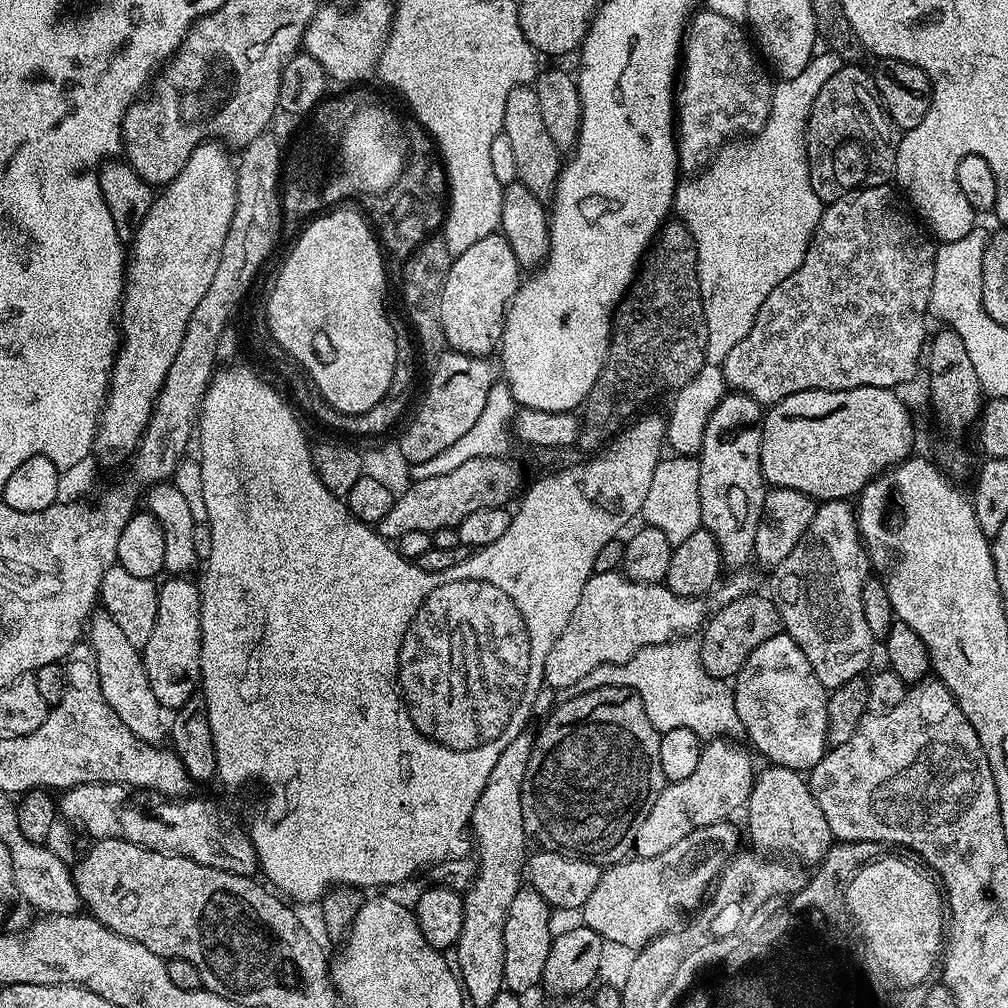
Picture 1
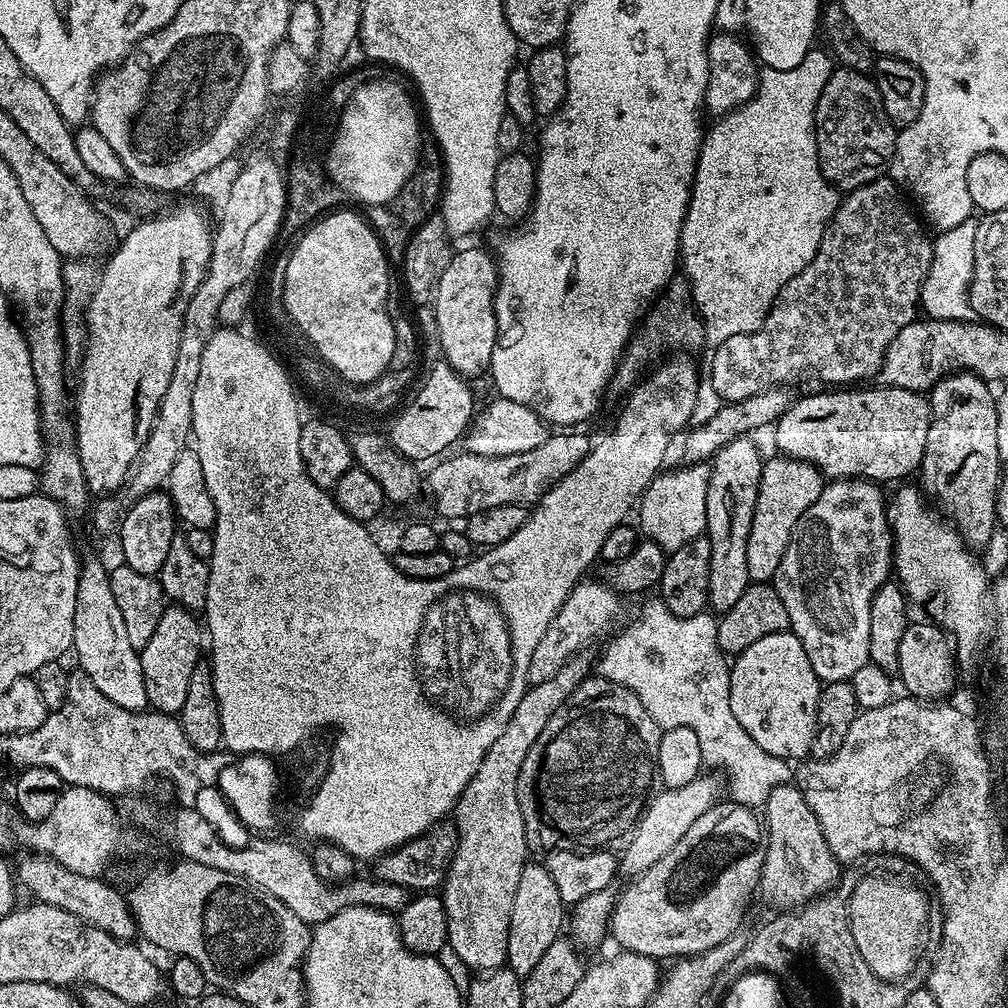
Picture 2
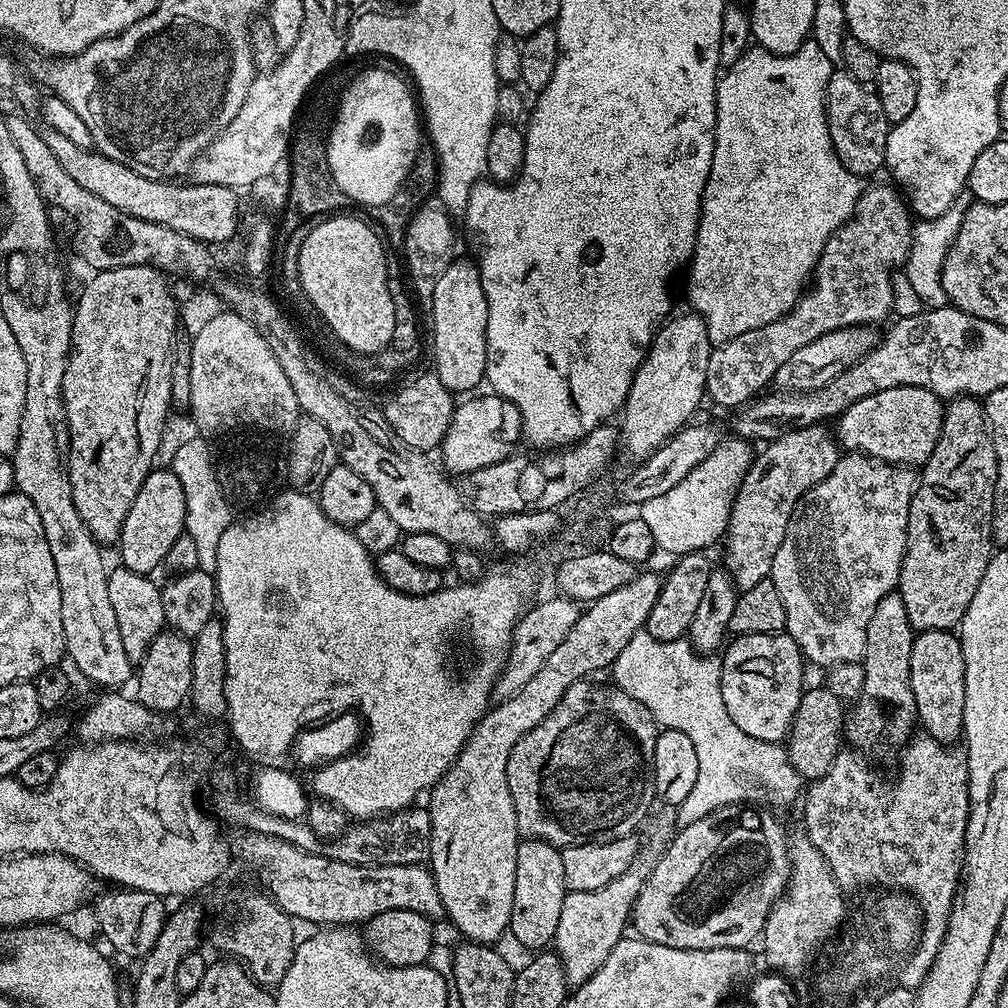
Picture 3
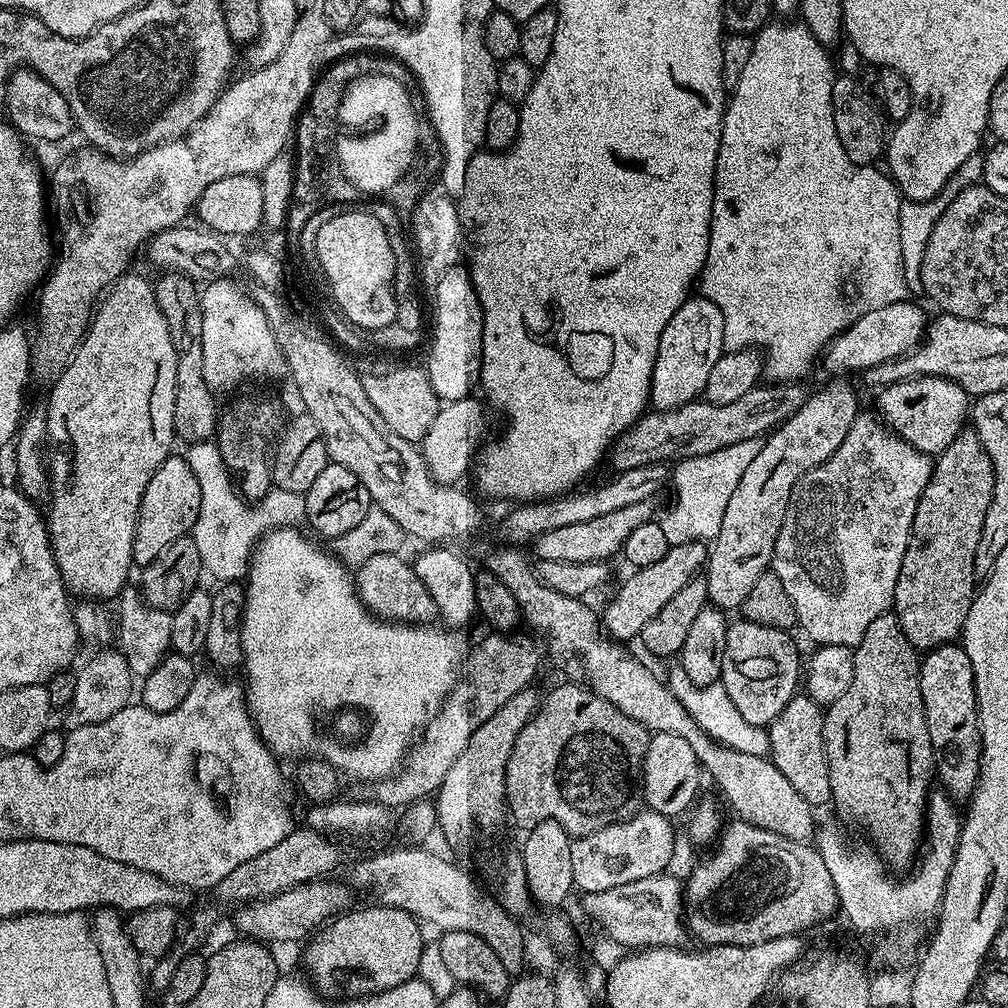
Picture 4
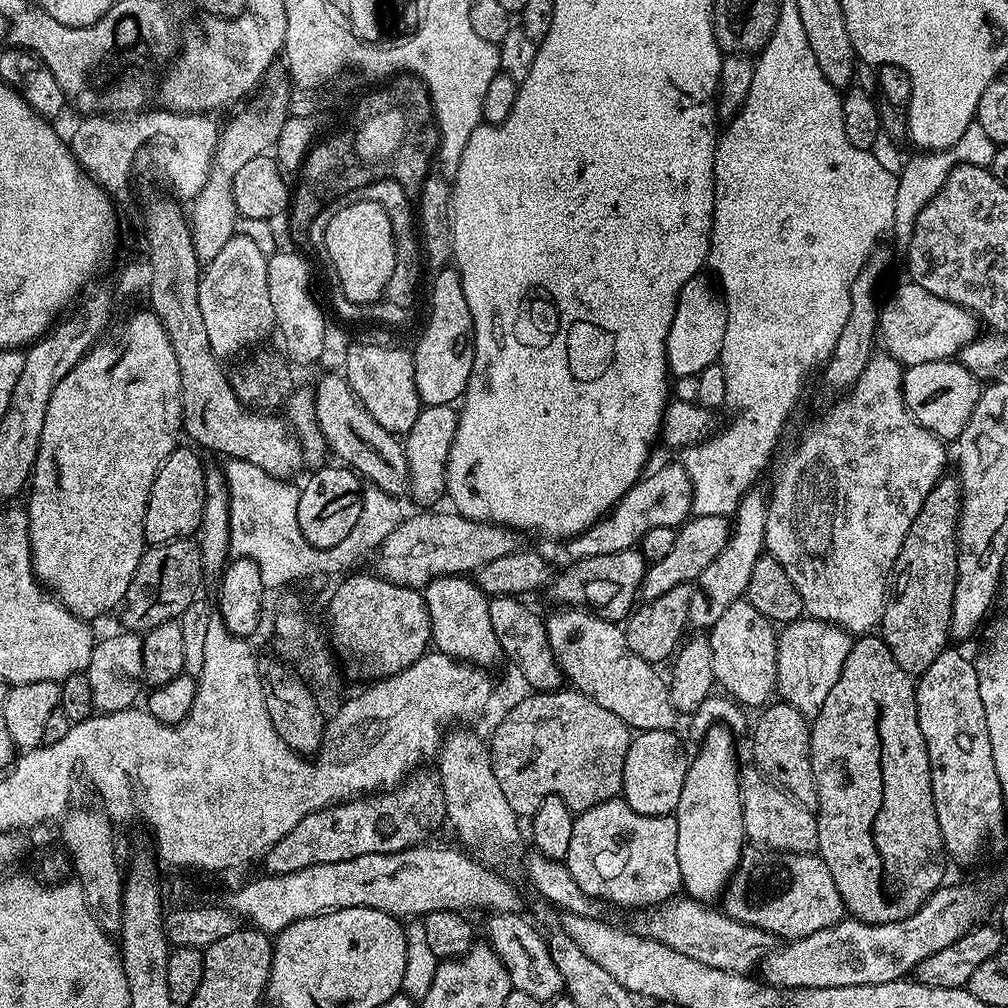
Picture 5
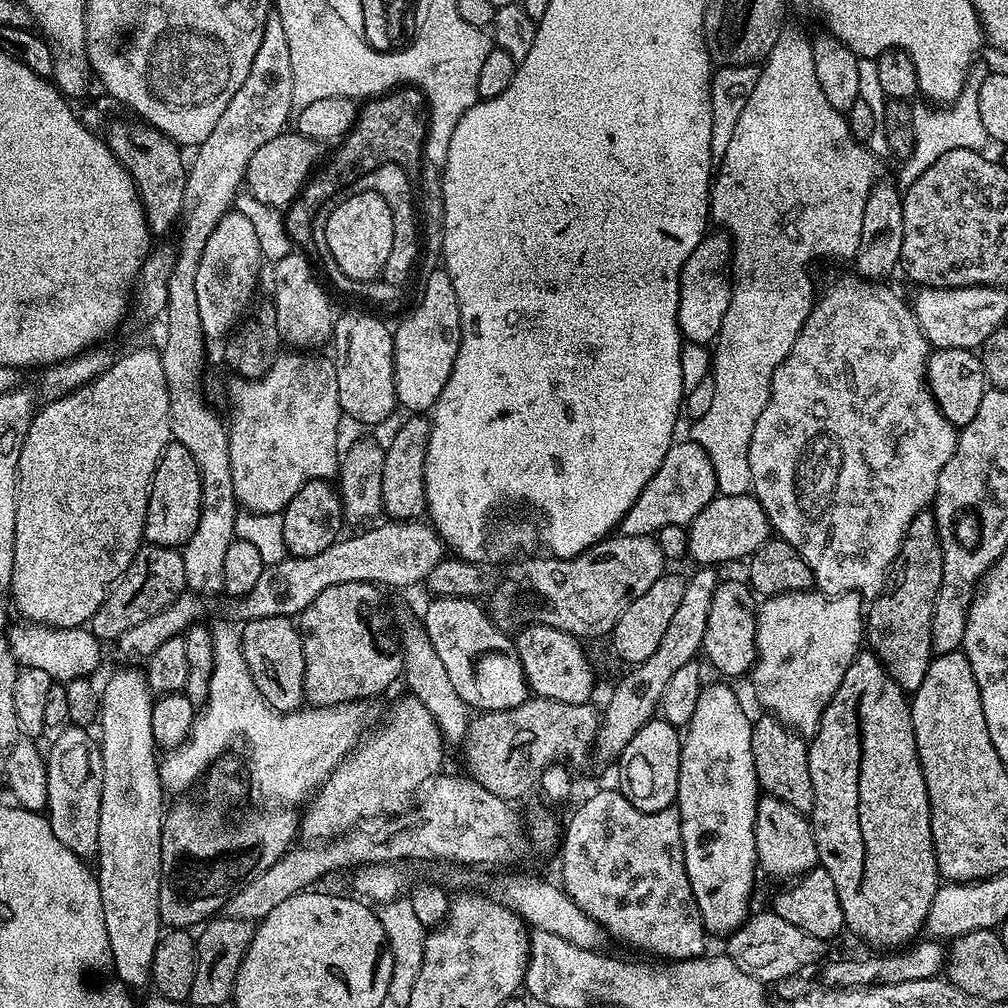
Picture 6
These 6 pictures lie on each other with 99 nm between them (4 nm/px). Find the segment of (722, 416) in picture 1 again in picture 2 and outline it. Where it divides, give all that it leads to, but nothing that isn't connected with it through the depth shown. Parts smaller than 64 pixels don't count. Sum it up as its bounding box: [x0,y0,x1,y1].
[706,435,764,614]

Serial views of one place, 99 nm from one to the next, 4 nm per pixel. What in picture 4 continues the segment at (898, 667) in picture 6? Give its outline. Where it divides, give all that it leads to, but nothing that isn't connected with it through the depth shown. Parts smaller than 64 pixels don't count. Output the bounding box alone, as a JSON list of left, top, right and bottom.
[892,430,993,650]

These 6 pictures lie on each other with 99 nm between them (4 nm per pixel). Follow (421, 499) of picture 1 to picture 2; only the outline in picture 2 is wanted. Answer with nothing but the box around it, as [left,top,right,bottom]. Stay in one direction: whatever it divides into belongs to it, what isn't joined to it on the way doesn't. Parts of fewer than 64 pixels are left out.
[428,430,593,522]

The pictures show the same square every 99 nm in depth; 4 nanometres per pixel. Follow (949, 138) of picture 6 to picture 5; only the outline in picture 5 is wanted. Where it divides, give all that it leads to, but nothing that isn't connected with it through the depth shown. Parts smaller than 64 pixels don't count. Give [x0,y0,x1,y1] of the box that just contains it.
[892,122,998,246]

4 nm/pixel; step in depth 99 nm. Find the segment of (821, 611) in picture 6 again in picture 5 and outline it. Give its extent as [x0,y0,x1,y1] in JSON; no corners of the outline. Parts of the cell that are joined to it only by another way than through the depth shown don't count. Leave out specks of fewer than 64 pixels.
[776,618,853,718]

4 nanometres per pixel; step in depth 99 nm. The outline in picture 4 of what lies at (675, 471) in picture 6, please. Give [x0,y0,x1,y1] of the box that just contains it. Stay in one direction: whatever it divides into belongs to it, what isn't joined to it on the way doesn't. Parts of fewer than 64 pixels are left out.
[534,499,655,561]

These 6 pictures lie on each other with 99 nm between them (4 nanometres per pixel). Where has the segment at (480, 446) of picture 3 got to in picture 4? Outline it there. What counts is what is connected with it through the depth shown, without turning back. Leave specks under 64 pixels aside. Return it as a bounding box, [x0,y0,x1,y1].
[418,394,485,485]

